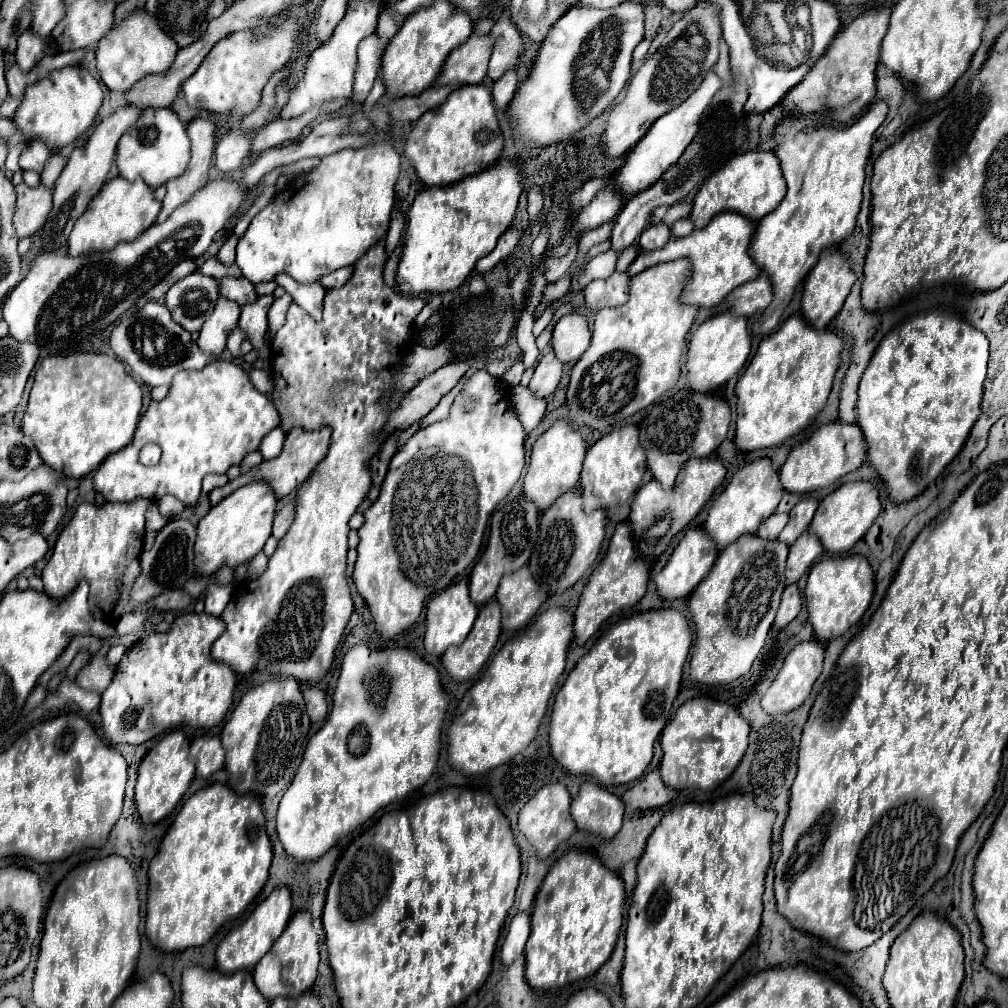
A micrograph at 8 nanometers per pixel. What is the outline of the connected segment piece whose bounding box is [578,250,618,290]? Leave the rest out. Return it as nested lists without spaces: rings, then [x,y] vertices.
[[[612,250],[602,252],[602,254],[598,254],[596,258],[592,258],[592,260],[586,264],[586,268],[584,268],[584,272],[580,274],[580,278],[578,278],[580,290],[584,290],[586,284],[592,282],[592,280],[596,280],[596,278],[606,278],[606,276],[610,276],[612,270],[616,268],[616,260],[618,260],[618,254],[612,252]]]

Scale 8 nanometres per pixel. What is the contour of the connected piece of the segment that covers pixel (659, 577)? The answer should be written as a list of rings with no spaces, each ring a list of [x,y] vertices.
[[[692,528],[686,532],[686,536],[680,540],[680,544],[676,546],[676,550],[672,552],[668,564],[656,574],[654,582],[656,582],[656,590],[662,598],[666,600],[676,600],[676,598],[684,598],[688,594],[692,594],[692,590],[704,580],[704,576],[710,572],[714,560],[718,556],[716,544],[712,542],[712,538],[702,530],[702,528]]]

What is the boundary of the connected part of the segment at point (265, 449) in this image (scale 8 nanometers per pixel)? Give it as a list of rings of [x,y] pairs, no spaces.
[[[274,428],[270,434],[266,434],[264,440],[262,440],[262,444],[260,444],[260,452],[262,452],[264,460],[276,458],[282,452],[284,440],[286,440],[286,434],[280,428]]]

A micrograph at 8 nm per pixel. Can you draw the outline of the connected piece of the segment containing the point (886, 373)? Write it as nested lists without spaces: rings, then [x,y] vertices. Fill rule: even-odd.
[[[920,314],[896,326],[882,338],[882,344],[878,344],[860,380],[856,410],[858,426],[868,442],[868,462],[884,480],[890,500],[908,502],[922,494],[962,450],[974,422],[980,416],[986,364],[986,336],[956,316],[926,320],[926,316]]]

